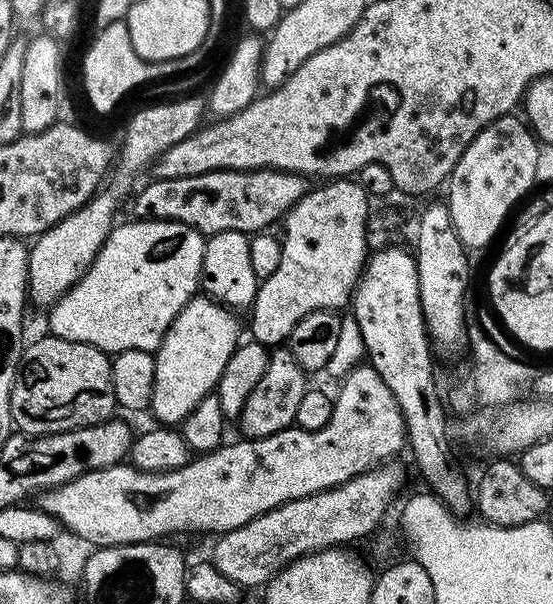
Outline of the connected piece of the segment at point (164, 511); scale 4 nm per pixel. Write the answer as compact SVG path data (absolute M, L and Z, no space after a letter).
M360 364L347 373L346 377L342 379L341 384L343 384L343 387L340 388L339 395L335 394L333 398L332 415L329 416L328 423L319 431L292 428L277 432L273 436L265 436L264 438L248 438L246 440L238 440L239 442L228 441L215 450L209 450L192 457L189 464L185 464L181 468L170 470L169 472L139 470L130 464L120 464L118 466L110 466L109 468L101 468L100 470L90 470L88 474L77 476L71 482L66 482L64 486L54 486L51 490L44 490L37 498L38 509L57 519L64 531L72 530L77 537L84 538L87 542L92 542L90 545L95 548L101 546L120 546L121 544L129 544L130 542L154 542L166 539L168 537L166 534L183 534L186 530L208 530L211 536L218 536L226 534L228 530L232 530L233 528L241 528L241 524L249 524L249 520L253 520L257 516L261 516L265 512L269 512L289 500L313 496L322 490L328 490L334 486L345 484L345 480L349 480L358 474L363 474L367 470L374 470L377 466L390 463L394 459L391 457L402 446L404 449L407 442L407 424L403 419L403 413L393 396L393 392L389 390L389 384L385 384L385 380L381 380L381 376L376 370L370 364Z

